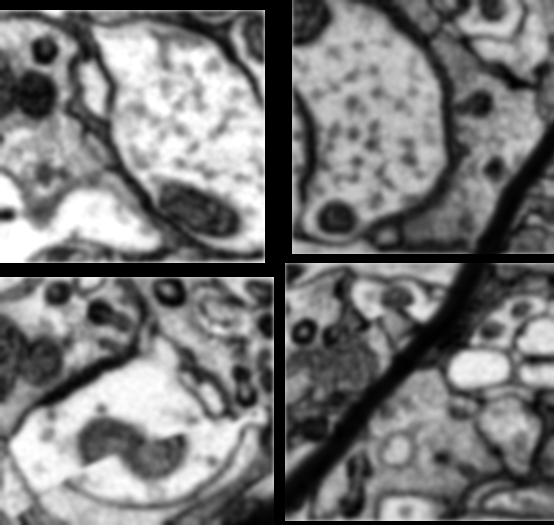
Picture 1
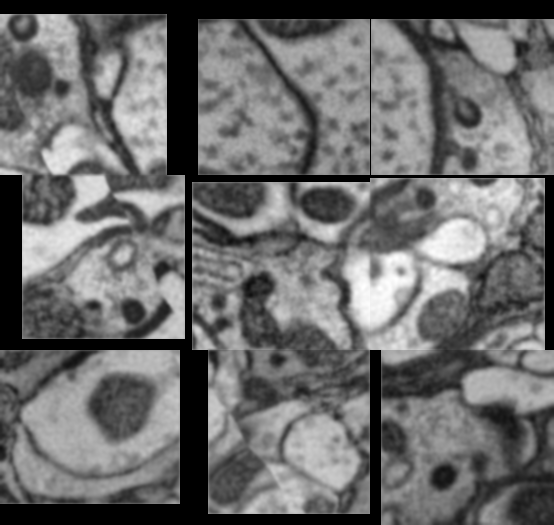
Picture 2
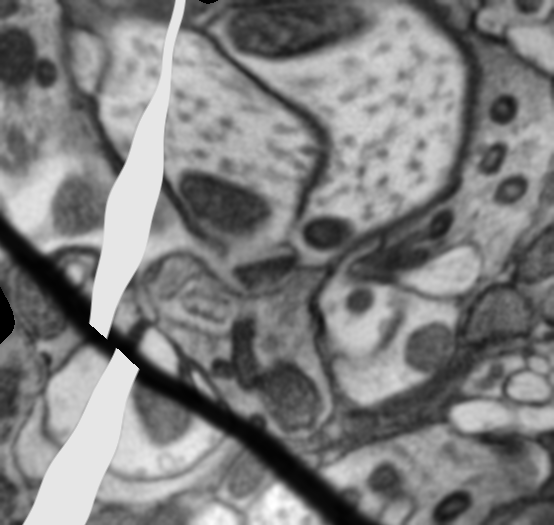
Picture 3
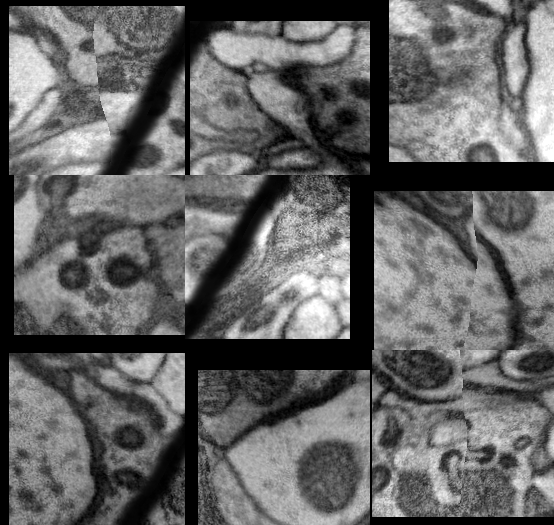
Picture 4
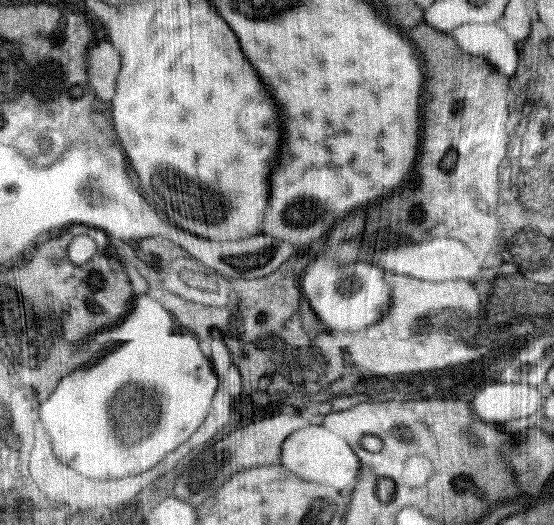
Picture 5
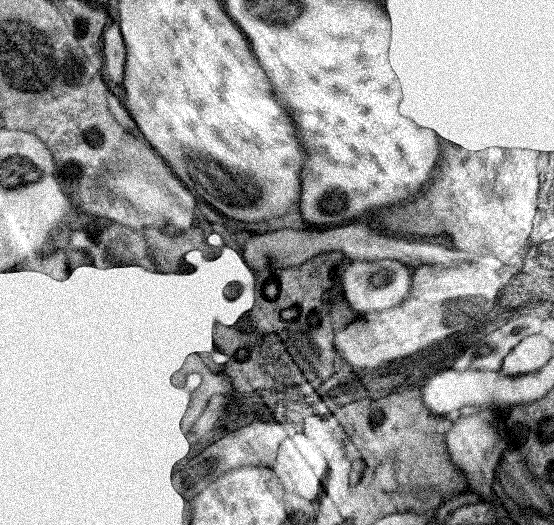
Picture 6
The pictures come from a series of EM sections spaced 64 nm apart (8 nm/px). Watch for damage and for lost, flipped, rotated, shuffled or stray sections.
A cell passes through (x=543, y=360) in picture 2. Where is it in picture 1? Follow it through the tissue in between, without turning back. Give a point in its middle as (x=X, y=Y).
(x=544, y=339)

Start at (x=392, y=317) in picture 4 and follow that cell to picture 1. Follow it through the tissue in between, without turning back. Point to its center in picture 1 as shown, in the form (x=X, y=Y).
(x=185, y=123)

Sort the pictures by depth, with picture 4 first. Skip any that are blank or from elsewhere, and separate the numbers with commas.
4, 6, 1, 5, 3, 2

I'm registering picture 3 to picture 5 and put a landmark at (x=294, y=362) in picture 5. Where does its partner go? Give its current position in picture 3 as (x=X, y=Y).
(x=284, y=400)

